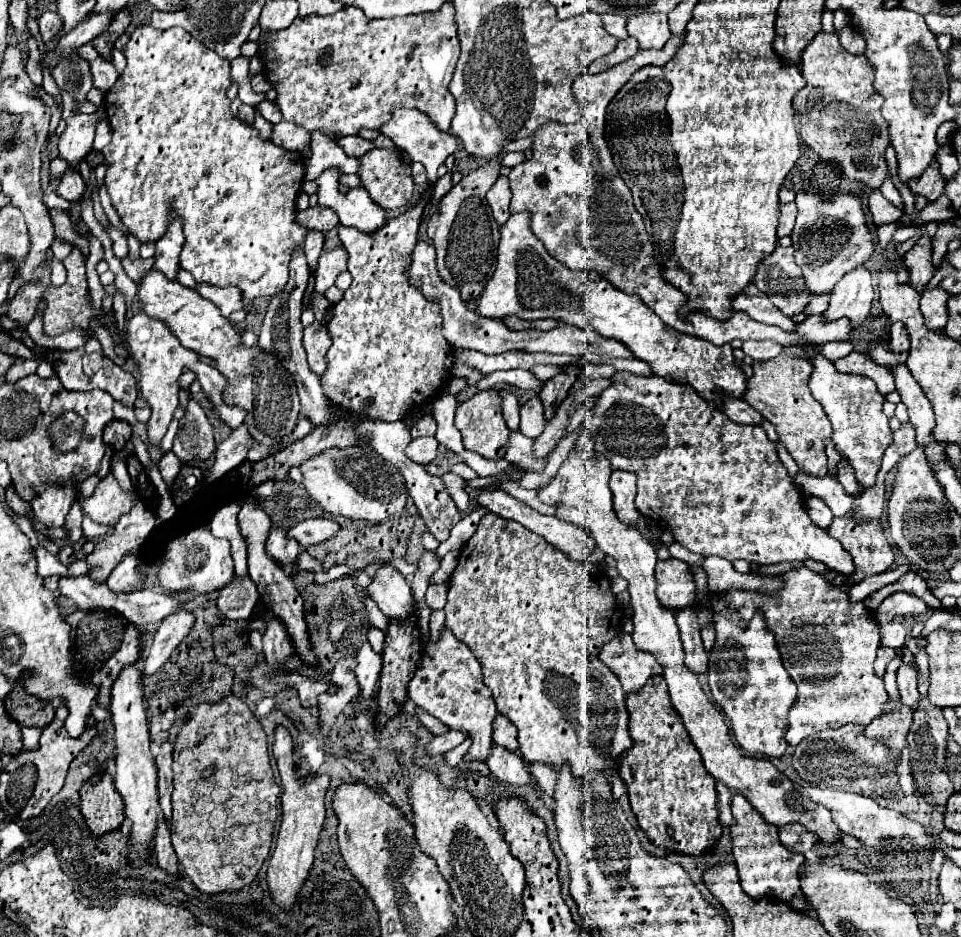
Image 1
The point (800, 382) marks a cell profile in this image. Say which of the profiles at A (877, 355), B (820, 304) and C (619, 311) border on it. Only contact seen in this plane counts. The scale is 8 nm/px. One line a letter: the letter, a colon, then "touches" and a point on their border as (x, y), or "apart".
A: apart
B: apart
C: touches (745, 387)

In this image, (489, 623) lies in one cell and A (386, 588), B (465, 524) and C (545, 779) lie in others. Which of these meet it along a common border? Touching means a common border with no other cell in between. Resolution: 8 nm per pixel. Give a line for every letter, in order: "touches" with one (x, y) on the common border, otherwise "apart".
A: apart
B: touches (473, 532)
C: touches (542, 761)

